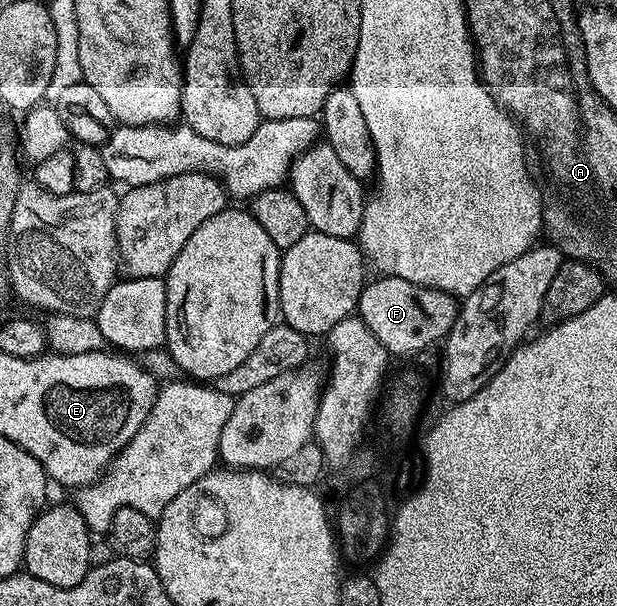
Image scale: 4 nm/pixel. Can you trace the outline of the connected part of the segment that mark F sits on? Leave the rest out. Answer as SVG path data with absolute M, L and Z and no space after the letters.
M375 276L372 282L370 279L364 285L357 307L358 318L373 332L373 336L377 336L377 340L381 340L391 356L415 354L435 341L446 339L455 323L456 313L457 302L452 295L390 276Z

